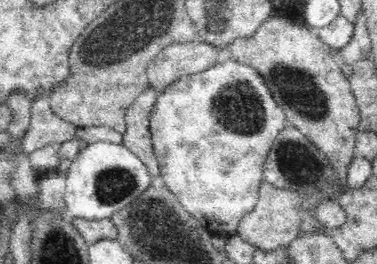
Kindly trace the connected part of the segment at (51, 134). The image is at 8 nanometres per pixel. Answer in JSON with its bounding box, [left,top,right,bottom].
[22,96,76,155]

